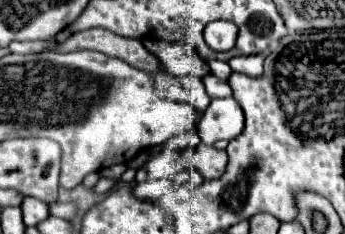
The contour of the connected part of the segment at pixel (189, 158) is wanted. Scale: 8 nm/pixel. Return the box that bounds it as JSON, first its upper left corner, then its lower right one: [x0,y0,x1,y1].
[181,143,229,179]

